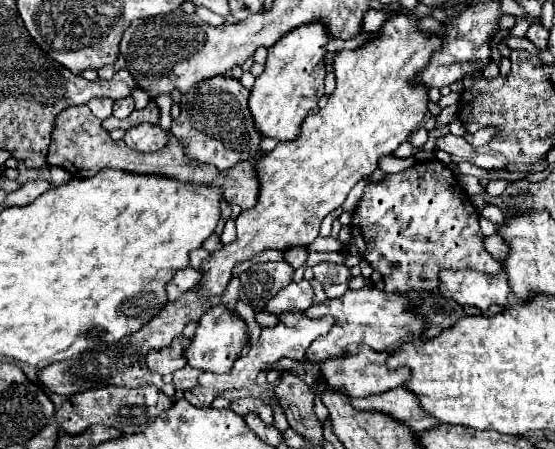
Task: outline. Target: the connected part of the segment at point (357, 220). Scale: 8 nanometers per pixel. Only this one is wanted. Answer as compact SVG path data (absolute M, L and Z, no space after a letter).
M439 160L419 162L405 172L387 174L381 184L367 186L353 212L351 232L361 258L383 274L387 292L435 290L443 268L477 270L489 276L503 270L501 262L483 248L479 214L471 198Z

